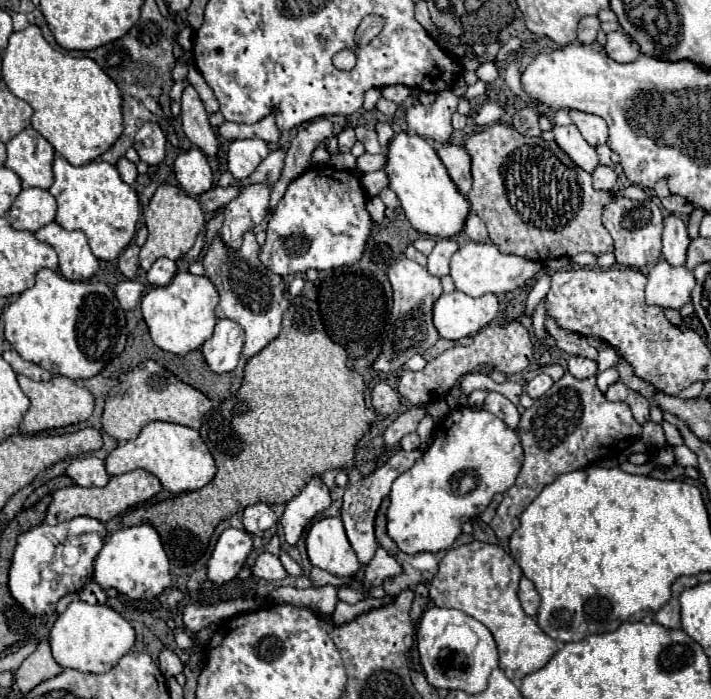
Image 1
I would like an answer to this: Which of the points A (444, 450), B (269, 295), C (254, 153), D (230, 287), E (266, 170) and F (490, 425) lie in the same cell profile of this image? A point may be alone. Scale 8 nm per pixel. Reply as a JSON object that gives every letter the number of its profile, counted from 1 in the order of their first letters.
{"A":1,"B":2,"C":3,"D":2,"E":4,"F":1}

